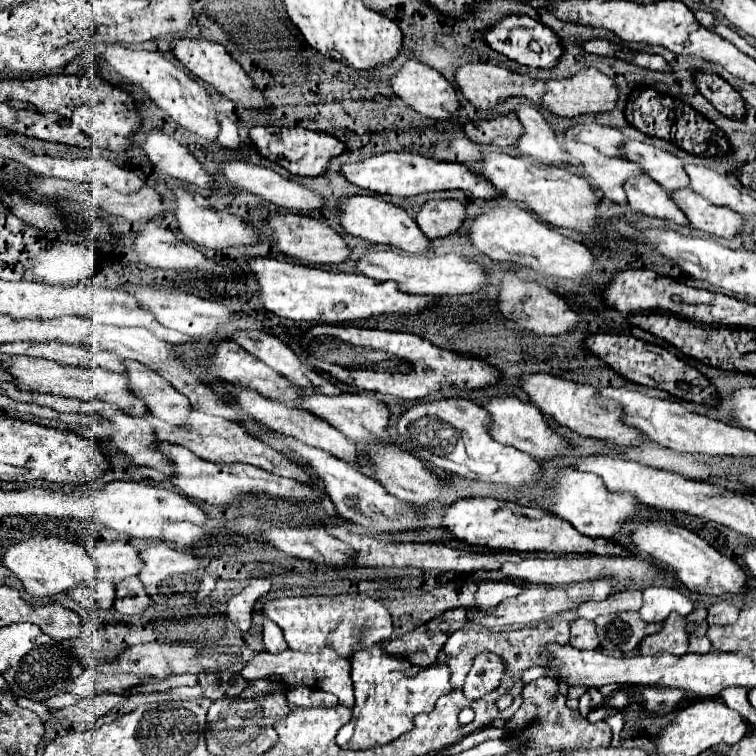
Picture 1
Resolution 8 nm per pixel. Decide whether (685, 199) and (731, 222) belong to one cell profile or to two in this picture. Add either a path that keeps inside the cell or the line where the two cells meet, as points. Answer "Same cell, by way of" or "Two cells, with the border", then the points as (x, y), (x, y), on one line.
Same cell, by way of (703, 226)

